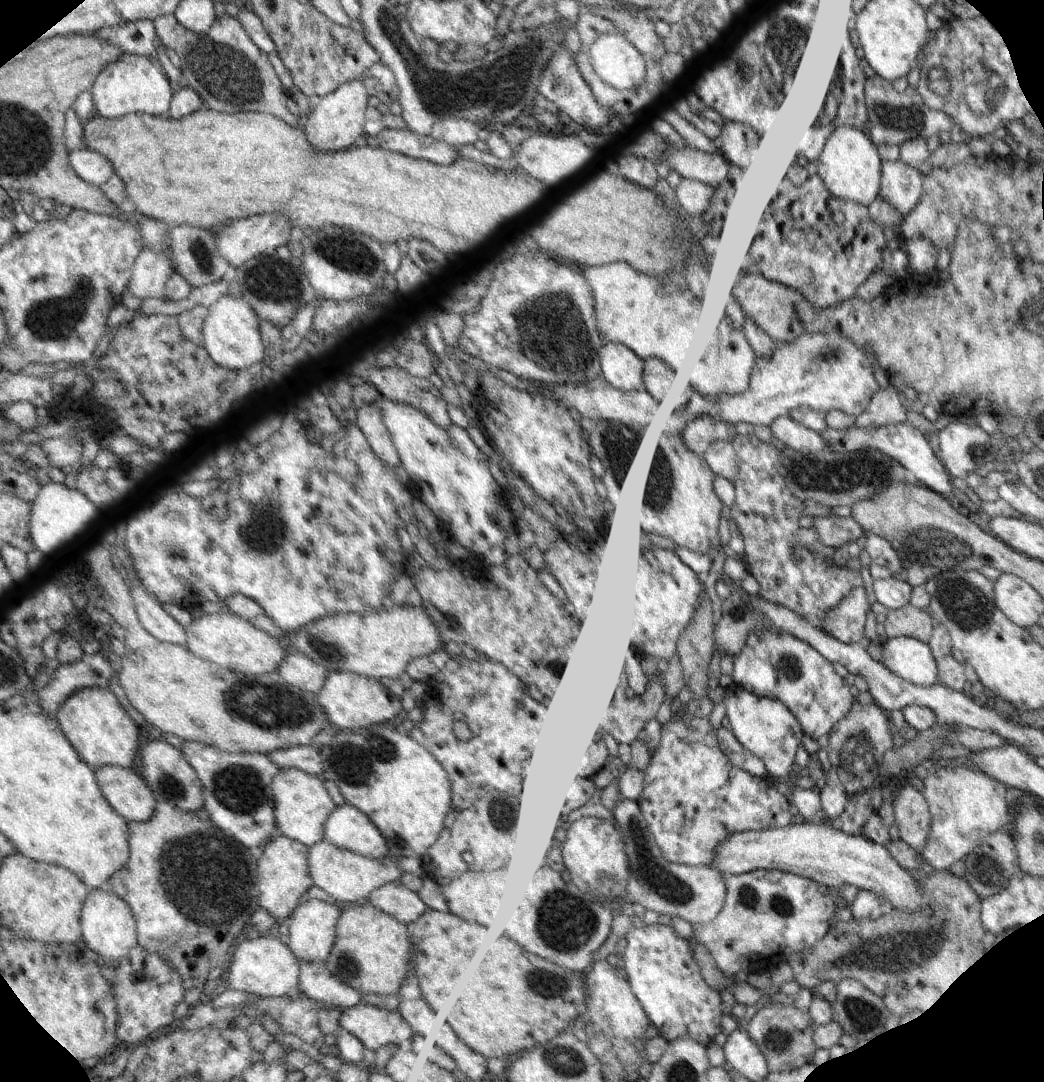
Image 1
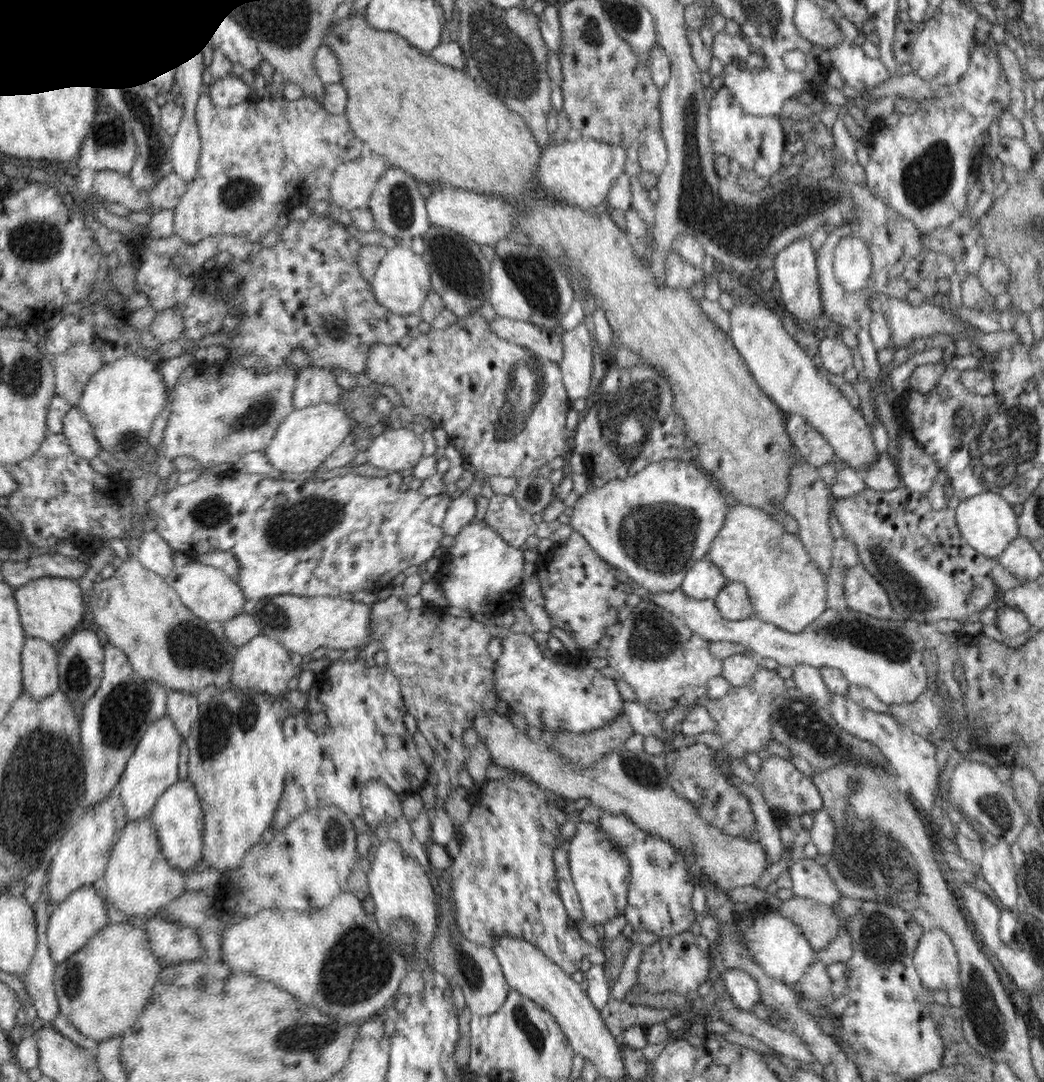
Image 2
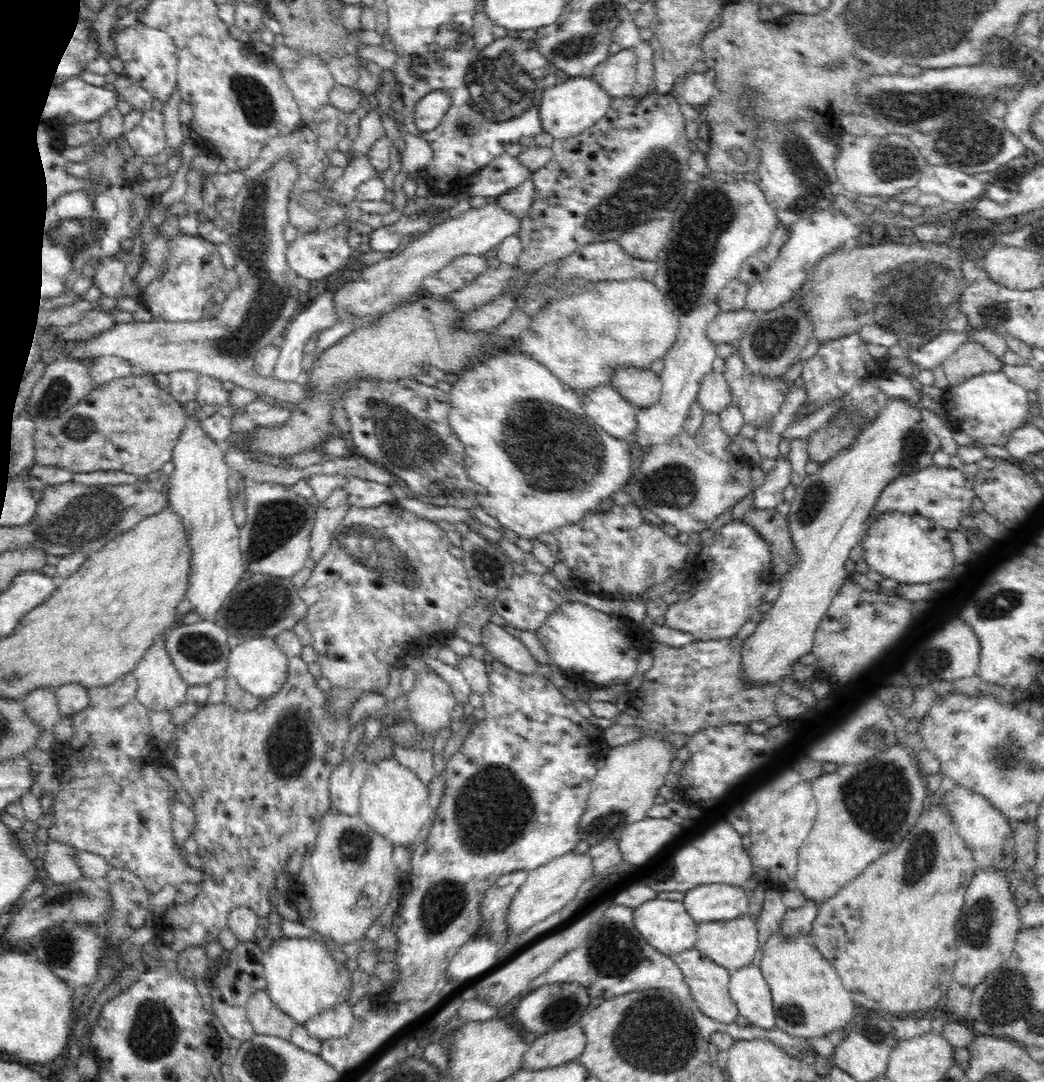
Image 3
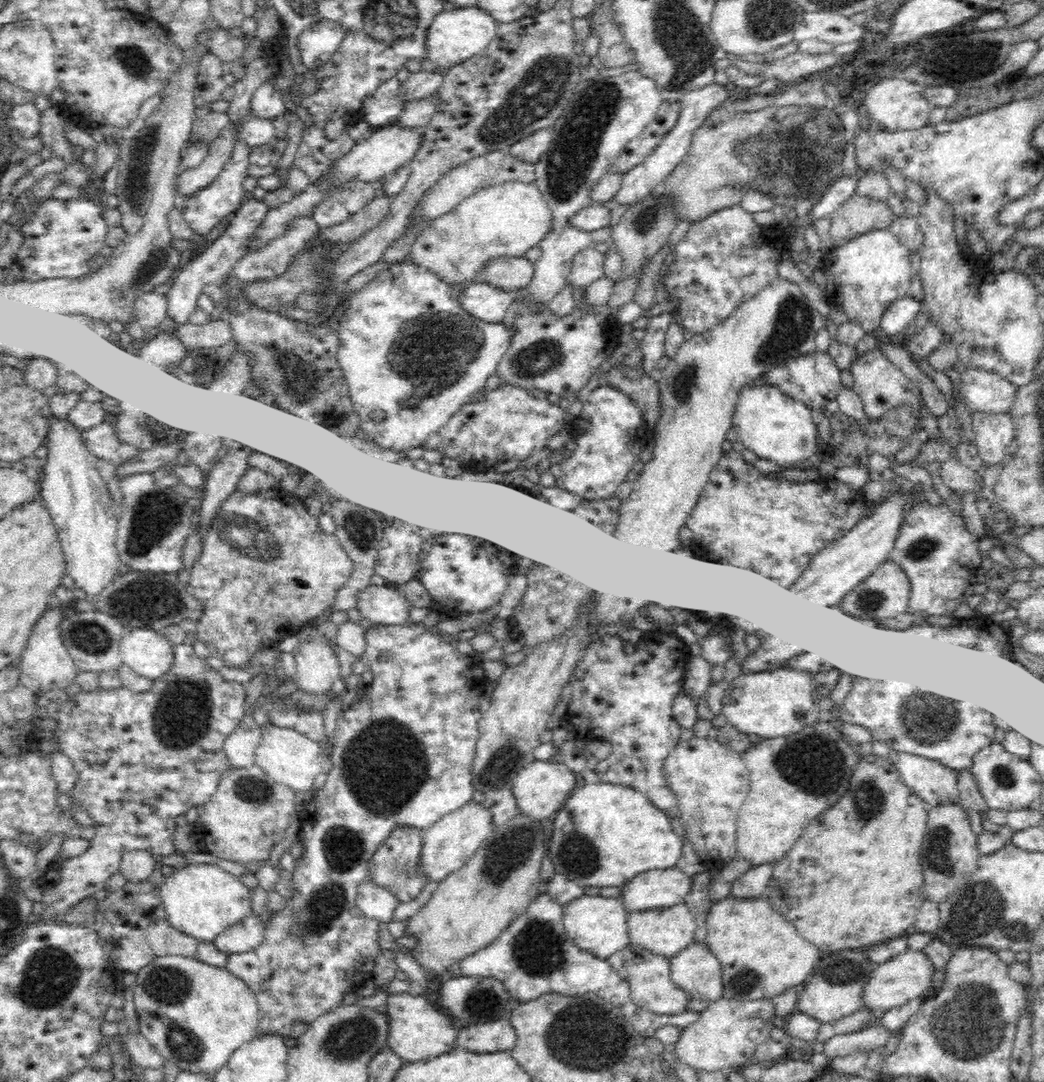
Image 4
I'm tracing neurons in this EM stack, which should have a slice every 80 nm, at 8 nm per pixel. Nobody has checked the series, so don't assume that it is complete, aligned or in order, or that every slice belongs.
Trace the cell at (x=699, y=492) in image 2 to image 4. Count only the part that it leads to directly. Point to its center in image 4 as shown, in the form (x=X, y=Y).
(x=407, y=349)

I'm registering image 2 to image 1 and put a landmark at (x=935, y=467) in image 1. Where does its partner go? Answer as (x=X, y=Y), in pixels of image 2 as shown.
(x=933, y=793)

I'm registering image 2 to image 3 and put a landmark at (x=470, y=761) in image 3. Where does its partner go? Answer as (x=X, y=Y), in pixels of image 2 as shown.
(x=350, y=492)

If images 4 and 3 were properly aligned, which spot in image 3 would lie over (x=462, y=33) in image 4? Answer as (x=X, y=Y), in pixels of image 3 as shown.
(x=571, y=108)

